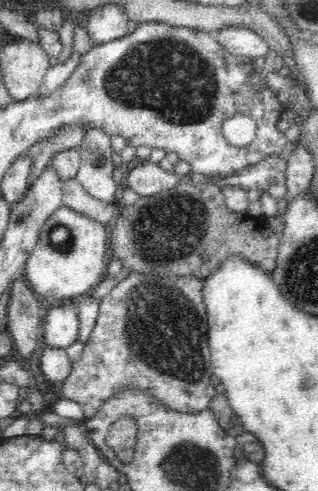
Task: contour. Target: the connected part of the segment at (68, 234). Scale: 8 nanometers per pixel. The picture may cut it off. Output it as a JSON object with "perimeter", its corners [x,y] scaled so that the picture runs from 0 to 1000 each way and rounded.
{"perimeter":[[[211,420],[182,424],[142,452],[79,534],[72,556],[97,591],[179,615],[270,603],[333,560],[343,479],[343,462],[321,454]]]}

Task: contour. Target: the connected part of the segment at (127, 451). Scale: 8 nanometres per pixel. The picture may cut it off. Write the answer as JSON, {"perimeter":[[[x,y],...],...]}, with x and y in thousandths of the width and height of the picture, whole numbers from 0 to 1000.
{"perimeter":[[[377,849],[336,878],[327,906],[352,912],[384,943],[403,943],[425,923],[428,888],[431,862],[425,851]]]}

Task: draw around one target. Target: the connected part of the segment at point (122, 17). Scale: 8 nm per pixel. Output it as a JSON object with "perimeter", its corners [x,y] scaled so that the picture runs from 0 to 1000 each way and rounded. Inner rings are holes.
{"perimeter":[[[333,8],[267,35],[264,53],[296,96],[314,96],[399,69],[396,47],[406,37],[393,29],[384,14]]]}

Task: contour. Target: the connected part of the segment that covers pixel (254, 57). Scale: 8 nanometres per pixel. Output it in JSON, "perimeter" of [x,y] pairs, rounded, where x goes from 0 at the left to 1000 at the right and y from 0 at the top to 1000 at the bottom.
{"perimeter":[[[698,57],[670,69],[704,102],[761,114],[789,134],[811,134],[846,102],[843,88],[783,57]]]}

